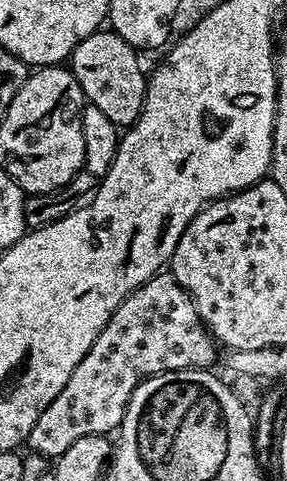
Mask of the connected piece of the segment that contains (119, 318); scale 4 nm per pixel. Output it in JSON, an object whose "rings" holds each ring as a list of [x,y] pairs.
{"rings":[[[157,273],[147,279],[138,289],[134,289],[118,305],[118,309],[106,321],[106,329],[98,333],[98,341],[90,345],[90,353],[78,361],[78,369],[70,373],[70,381],[50,401],[50,405],[38,417],[34,429],[28,434],[26,447],[28,451],[37,451],[40,455],[58,457],[79,441],[91,435],[108,435],[115,432],[124,420],[134,389],[144,379],[152,375],[161,375],[163,371],[186,371],[189,369],[208,369],[216,359],[218,344],[212,338],[207,327],[201,323],[191,297],[178,285],[170,273]]]}

